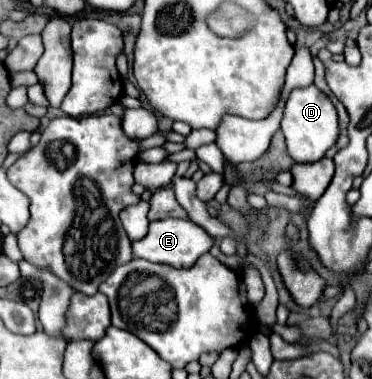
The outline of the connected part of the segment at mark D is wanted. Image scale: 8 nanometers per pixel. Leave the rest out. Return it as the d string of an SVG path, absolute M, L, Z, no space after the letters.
M296 87L288 95L288 101L284 105L284 115L280 129L286 137L288 153L296 163L312 163L322 159L326 149L330 149L338 137L338 115L332 105L332 101L316 87Z

